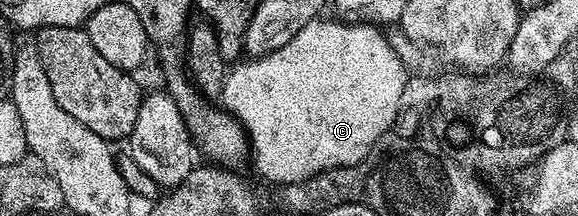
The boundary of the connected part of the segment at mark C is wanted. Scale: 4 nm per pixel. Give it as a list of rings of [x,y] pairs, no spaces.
[[[319,17],[308,25],[304,25],[304,29],[300,29],[300,33],[296,33],[296,37],[292,37],[292,41],[288,41],[288,45],[280,45],[280,49],[267,55],[247,58],[245,60],[247,63],[235,62],[226,72],[226,80],[220,96],[221,106],[233,115],[245,129],[252,163],[254,159],[255,169],[270,183],[278,183],[277,185],[299,183],[321,171],[356,165],[362,158],[367,157],[376,141],[397,121],[398,111],[402,110],[400,97],[406,88],[408,67],[392,49],[389,38],[385,34],[383,36],[374,35],[375,28],[369,23],[347,23],[334,17],[326,18]]]

